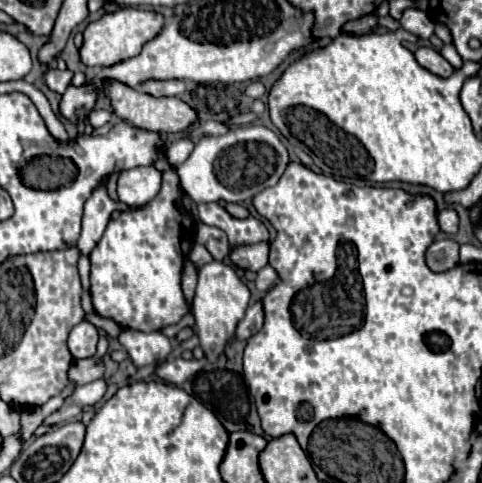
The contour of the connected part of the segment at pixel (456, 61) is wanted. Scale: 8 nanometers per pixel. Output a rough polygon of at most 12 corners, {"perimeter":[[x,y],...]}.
{"perimeter":[[444,45],[440,53],[456,69],[462,67],[462,57],[452,45]]}

